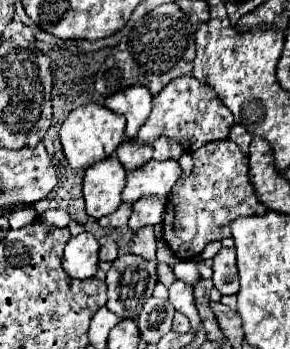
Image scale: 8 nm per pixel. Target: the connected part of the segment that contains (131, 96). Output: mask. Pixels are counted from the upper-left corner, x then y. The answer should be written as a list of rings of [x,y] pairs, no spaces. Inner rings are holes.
[[[133,85],[123,89],[121,93],[115,93],[111,97],[105,99],[105,107],[125,115],[127,119],[127,137],[133,139],[139,131],[139,127],[147,121],[149,113],[151,113],[151,93],[147,87],[143,85]]]

